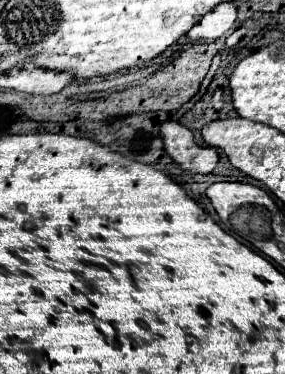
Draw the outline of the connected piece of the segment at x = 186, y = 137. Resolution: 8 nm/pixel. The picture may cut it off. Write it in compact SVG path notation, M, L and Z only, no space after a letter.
M164 122L160 126L164 150L178 162L184 170L210 174L218 164L218 150L210 146L198 146L192 132L178 122Z

